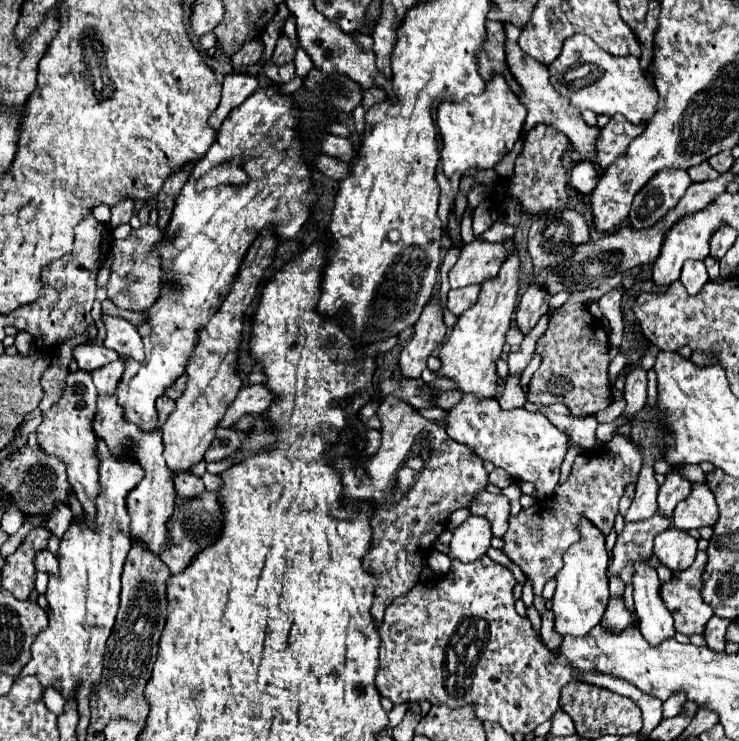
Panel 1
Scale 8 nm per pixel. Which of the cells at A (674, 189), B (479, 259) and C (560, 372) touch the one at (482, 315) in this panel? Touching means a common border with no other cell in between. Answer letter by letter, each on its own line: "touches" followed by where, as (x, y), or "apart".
A: apart
B: touches (501, 264)
C: apart

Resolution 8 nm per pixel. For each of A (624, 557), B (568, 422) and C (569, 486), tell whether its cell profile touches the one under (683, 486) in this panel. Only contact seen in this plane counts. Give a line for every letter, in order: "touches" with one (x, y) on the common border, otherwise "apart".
A: touches (662, 516)
B: apart
C: apart

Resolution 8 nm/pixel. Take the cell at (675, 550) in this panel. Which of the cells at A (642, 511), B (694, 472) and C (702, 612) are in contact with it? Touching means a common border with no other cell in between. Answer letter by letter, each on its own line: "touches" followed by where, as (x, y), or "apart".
A: apart
B: apart
C: touches (689, 566)

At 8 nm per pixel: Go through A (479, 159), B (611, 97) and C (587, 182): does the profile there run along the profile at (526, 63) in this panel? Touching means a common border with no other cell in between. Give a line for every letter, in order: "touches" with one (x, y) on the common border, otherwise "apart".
A: touches (525, 116)
B: touches (559, 92)
C: touches (593, 166)

